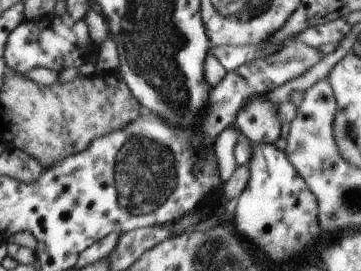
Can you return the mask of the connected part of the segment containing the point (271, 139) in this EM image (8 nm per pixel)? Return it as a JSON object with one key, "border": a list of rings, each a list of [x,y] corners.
{"border":[[[256,99],[239,109],[234,125],[253,145],[274,144],[280,136],[282,125],[277,118],[278,105]]]}

